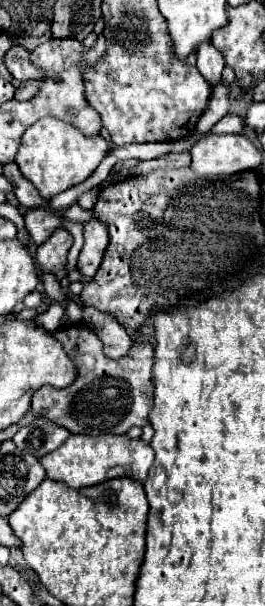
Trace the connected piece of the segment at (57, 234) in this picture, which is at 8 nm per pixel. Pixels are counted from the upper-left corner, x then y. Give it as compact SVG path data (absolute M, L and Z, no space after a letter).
M61 226L57 228L51 238L37 248L37 264L41 272L49 274L59 274L65 268L67 262L67 252L73 244L73 236Z

